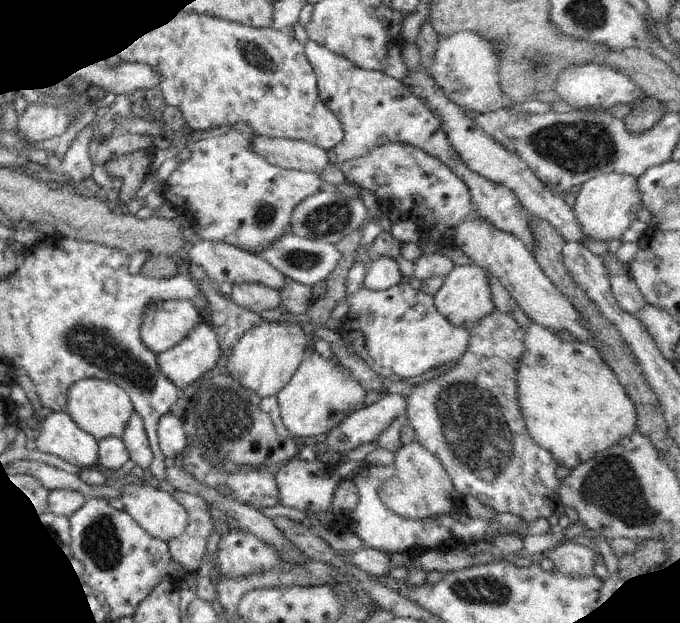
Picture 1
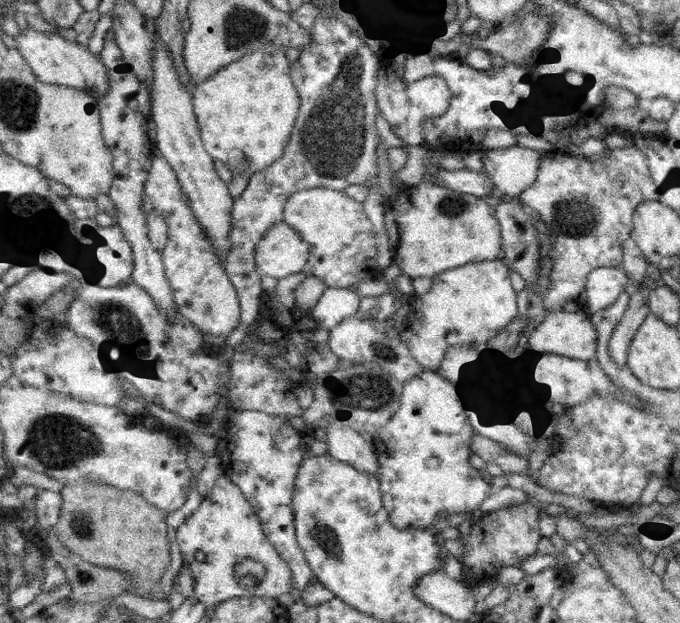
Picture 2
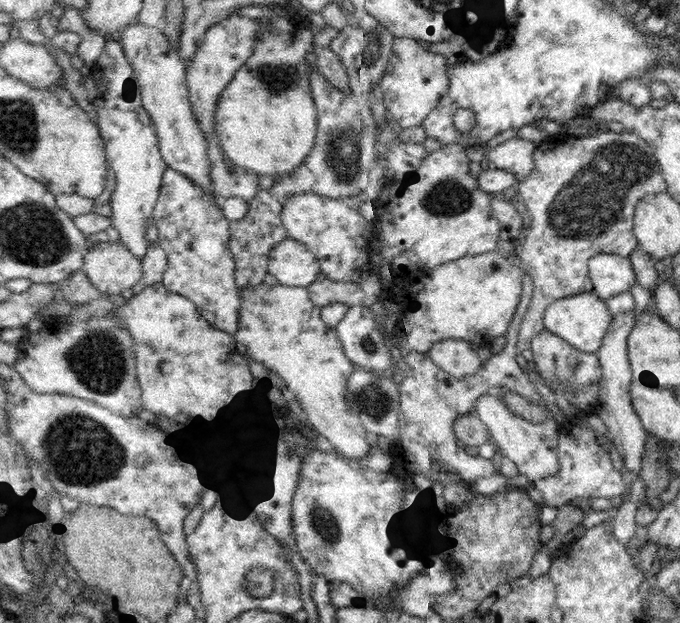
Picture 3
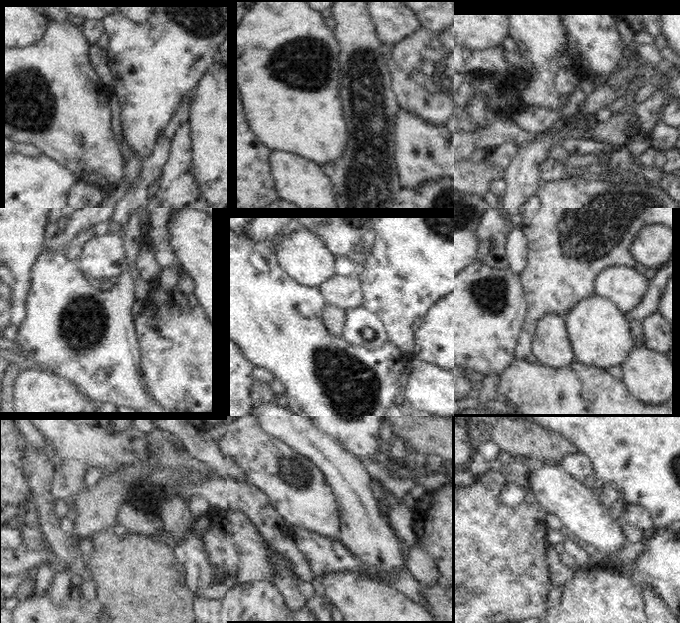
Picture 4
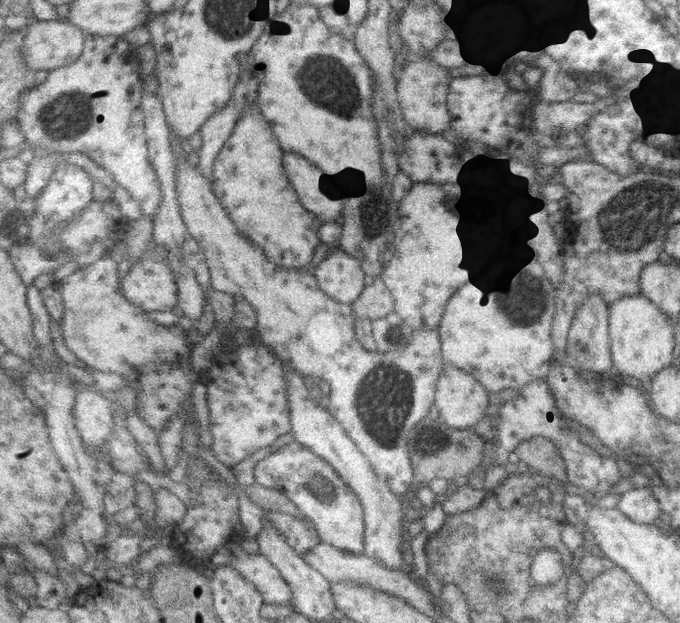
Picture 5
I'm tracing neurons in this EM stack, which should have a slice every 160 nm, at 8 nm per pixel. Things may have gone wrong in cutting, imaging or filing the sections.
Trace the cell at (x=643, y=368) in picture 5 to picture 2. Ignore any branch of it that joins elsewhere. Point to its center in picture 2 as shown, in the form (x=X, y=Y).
(x=573, y=335)

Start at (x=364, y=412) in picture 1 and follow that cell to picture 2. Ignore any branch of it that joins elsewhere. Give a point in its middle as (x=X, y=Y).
(x=478, y=184)

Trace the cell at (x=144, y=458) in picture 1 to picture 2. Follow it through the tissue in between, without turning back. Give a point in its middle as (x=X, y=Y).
(x=634, y=315)

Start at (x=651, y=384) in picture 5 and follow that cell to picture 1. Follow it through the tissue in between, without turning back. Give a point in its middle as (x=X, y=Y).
(x=101, y=408)

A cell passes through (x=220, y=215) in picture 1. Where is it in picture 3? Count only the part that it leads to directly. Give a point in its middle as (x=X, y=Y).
(x=431, y=400)

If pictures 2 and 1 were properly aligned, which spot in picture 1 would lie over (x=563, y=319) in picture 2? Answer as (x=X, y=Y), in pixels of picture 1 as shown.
(x=187, y=383)

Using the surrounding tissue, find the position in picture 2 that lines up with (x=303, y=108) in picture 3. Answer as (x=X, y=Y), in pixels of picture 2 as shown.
(x=299, y=98)

